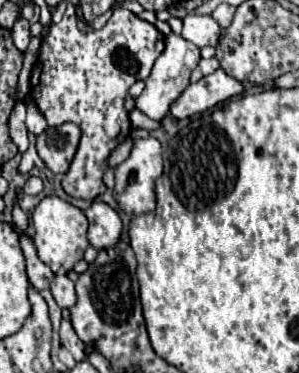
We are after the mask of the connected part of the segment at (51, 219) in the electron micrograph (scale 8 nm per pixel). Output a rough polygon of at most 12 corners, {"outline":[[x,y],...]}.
{"outline":[[44,197],[34,213],[38,257],[58,275],[84,259],[86,215]]}

